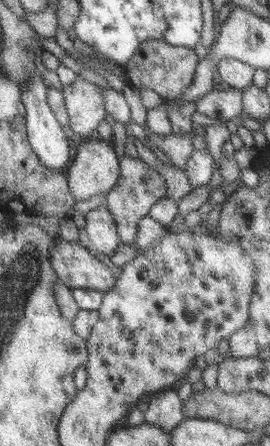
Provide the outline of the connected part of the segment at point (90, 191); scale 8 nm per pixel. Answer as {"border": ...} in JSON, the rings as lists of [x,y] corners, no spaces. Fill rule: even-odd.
{"border":[[[98,138],[83,141],[78,145],[76,162],[68,167],[70,192],[74,194],[76,201],[90,199],[94,195],[108,193],[120,181],[121,157],[114,150],[113,140],[106,142]]]}

